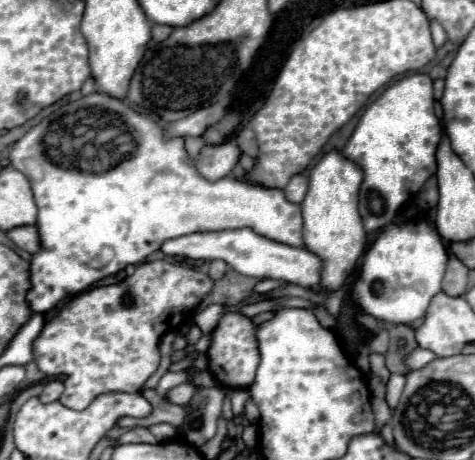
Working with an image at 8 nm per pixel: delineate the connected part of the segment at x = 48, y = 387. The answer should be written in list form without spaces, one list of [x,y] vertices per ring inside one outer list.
[[[50,381],[50,383],[44,385],[44,391],[40,395],[40,401],[42,403],[52,403],[52,401],[56,401],[62,395],[62,391],[64,391],[64,387],[62,387],[60,381]]]

